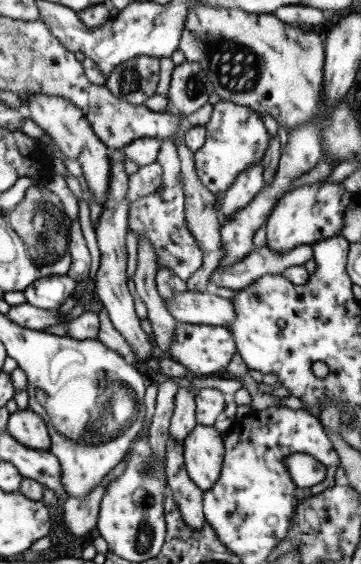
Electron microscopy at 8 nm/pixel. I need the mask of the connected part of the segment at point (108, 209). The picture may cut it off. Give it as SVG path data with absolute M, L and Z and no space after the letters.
M122 148L109 150L109 188L107 189L107 200L102 205L102 211L94 226L96 234L96 245L100 254L98 269L95 271L92 281L94 282L93 293L105 309L111 326L123 337L134 354L134 364L139 360L145 360L149 354L157 354L153 342L139 326L140 318L134 311L133 298L127 291L127 277L125 276L125 263L127 258L125 233L128 230L128 206L127 181L128 175L123 171L123 160L125 155Z

